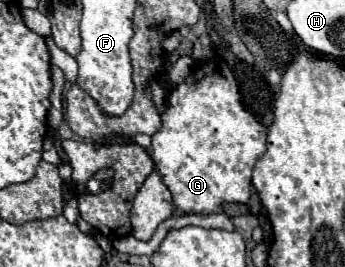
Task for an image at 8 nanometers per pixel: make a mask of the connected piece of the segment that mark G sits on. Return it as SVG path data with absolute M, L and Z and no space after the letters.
M204 62L170 92L170 106L162 114L162 128L152 136L152 158L156 170L172 190L174 208L184 214L222 212L224 202L248 202L250 180L256 158L266 150L266 128L242 106L234 74L224 62Z

